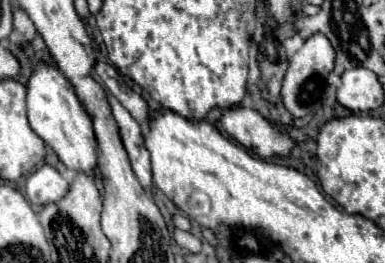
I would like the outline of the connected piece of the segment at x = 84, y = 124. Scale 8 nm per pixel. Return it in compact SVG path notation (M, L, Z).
M39 63L27 81L27 119L31 129L57 153L67 169L91 175L97 167L93 123L79 103L69 79L53 65Z

